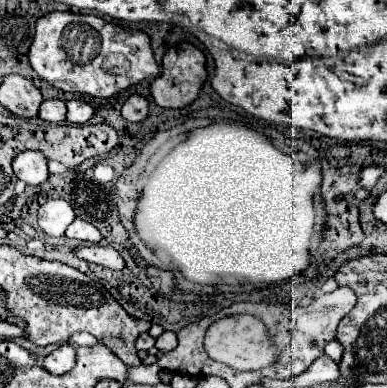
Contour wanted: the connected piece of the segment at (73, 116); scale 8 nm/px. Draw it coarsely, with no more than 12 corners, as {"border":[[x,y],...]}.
{"border":[[72,99],[66,119],[76,125],[88,123],[94,107],[82,99]]}

